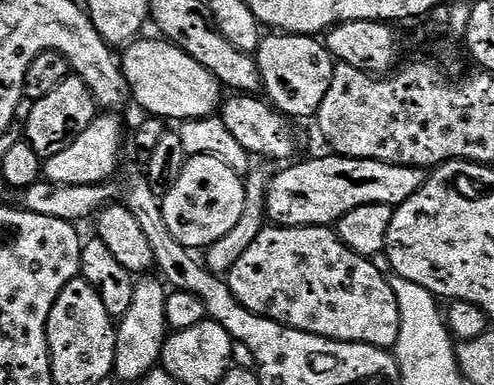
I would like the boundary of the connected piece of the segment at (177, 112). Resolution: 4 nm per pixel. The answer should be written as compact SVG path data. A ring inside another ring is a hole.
M140 38L127 45L121 56L121 67L131 87L134 103L151 116L184 122L214 117L221 104L221 85L201 62L194 60L170 40Z

